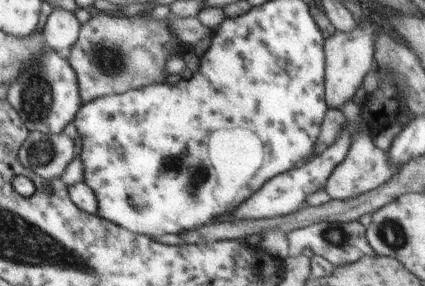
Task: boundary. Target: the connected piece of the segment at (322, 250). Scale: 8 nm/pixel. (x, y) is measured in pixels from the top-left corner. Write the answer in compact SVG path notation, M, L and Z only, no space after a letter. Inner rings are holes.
M322 221L291 230L287 234L287 239L289 242L290 257L297 257L305 248L310 248L315 255L325 258L335 268L356 262L363 256L378 256L367 241L367 228L359 221L349 223Z

